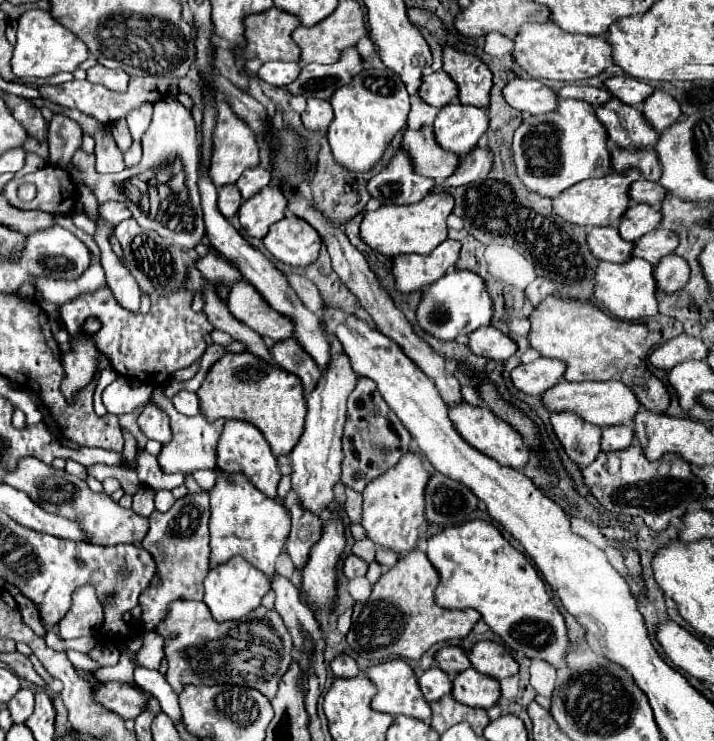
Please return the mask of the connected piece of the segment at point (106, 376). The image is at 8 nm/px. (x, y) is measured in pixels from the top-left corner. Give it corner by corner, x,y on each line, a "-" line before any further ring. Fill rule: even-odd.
111,366
99,371
99,379
97,387
95,387
95,395
93,395
93,401
95,401
95,413
105,413
102,392
105,387
112,383
118,376
119,374

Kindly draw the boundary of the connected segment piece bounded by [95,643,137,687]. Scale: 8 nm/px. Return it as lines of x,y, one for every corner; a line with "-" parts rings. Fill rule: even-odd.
119,643
117,647
119,647
119,651
121,651
119,663
113,667
101,667
95,672
95,677
101,682
121,681
121,683
129,683
129,685
137,687
135,681
133,681
133,669
135,669
135,667
133,667
133,663
131,663
131,657
129,657
129,653
125,653
123,643

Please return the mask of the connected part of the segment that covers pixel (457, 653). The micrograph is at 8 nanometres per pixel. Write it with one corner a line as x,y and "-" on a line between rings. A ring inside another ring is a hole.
453,645
441,647
437,651
435,659
439,663
439,669
445,671
447,675
453,675
453,673
457,675
457,673
461,673
461,671
465,671
465,669
471,667
467,653
461,647
453,647

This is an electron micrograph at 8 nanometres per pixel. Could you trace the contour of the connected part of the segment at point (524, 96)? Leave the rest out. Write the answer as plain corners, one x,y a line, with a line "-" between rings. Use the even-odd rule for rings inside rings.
537,79
509,81
503,87
503,97
509,103
509,107
529,115
549,113
557,107
557,93

